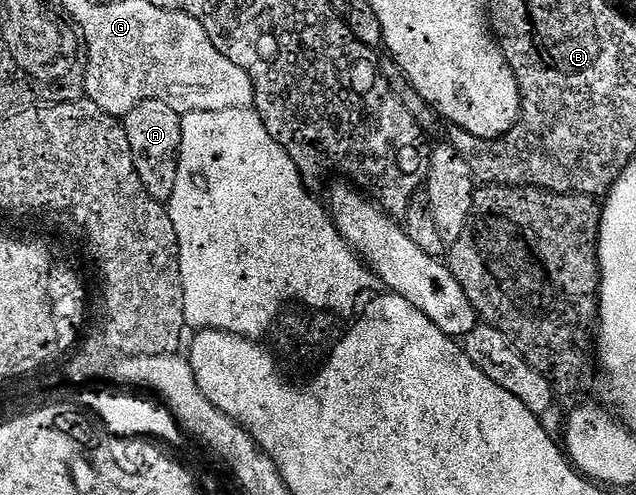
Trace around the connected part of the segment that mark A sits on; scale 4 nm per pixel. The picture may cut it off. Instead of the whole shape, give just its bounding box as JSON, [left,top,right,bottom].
[122,101,181,203]

